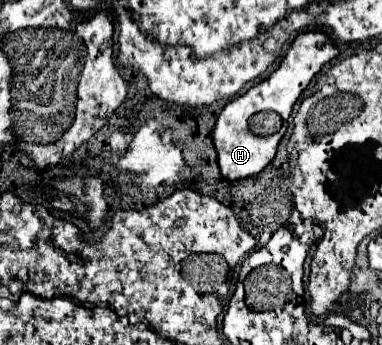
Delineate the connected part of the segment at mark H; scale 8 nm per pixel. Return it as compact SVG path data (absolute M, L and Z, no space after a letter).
M303 32L293 40L293 44L291 44L287 56L283 58L281 66L269 78L265 78L263 82L251 86L245 94L237 96L235 100L231 100L221 110L211 136L213 136L213 144L217 148L217 160L219 160L221 176L225 180L241 180L241 178L249 178L249 176L259 174L273 160L273 156L277 152L277 144L283 138L285 126L277 134L261 138L261 136L255 136L255 134L249 132L247 120L257 112L273 110L283 118L283 122L287 122L287 118L289 118L289 114L293 110L293 104L297 102L301 92L309 86L313 76L329 60L333 60L337 54L339 54L339 50L331 44L331 40L323 32Z

